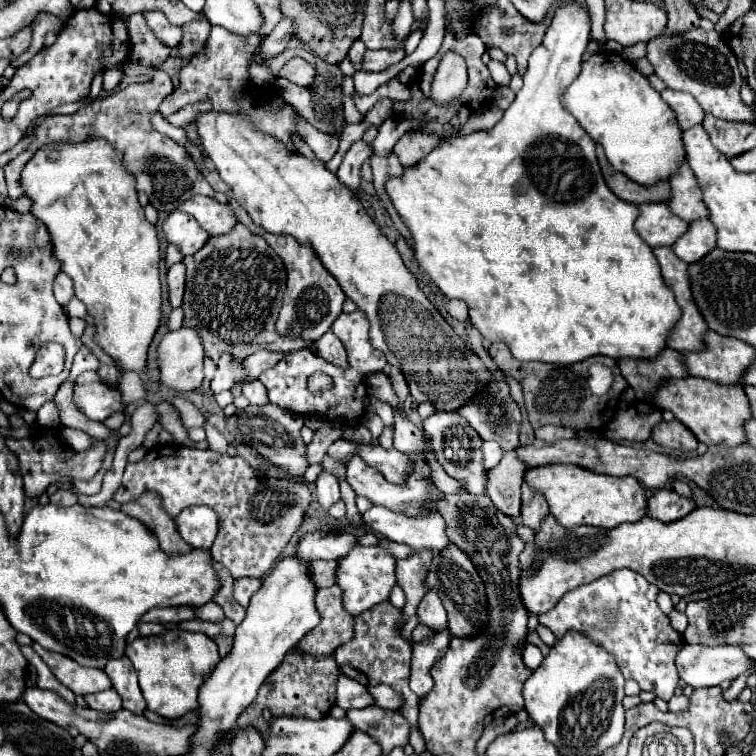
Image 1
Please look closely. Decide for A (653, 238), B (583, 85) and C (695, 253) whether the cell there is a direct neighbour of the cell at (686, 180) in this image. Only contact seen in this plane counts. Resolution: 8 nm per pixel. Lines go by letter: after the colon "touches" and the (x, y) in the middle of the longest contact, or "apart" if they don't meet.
A: touches (675, 214)
B: touches (674, 170)
C: touches (698, 218)

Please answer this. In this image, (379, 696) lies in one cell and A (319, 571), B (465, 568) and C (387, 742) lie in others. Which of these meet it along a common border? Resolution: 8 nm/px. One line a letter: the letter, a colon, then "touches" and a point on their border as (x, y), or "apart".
A: apart
B: apart
C: touches (385, 708)

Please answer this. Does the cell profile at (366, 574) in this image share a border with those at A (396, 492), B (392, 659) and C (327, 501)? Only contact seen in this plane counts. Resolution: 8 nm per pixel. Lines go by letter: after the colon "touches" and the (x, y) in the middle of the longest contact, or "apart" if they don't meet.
A: apart
B: touches (370, 608)
C: apart

